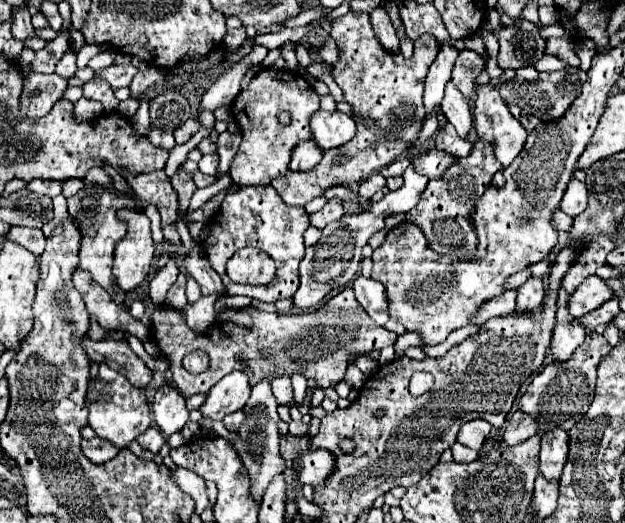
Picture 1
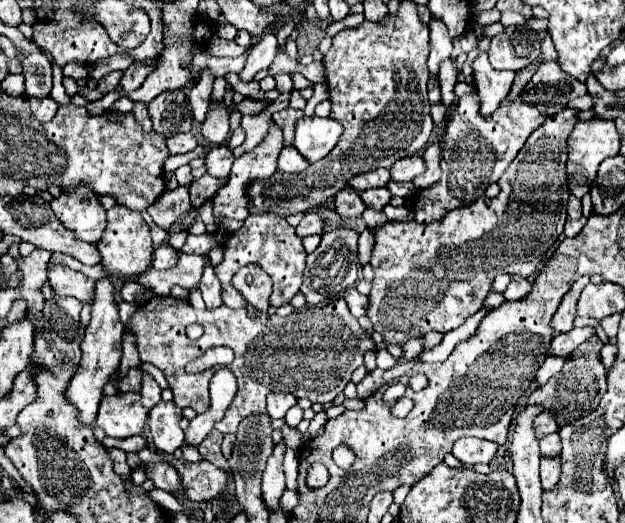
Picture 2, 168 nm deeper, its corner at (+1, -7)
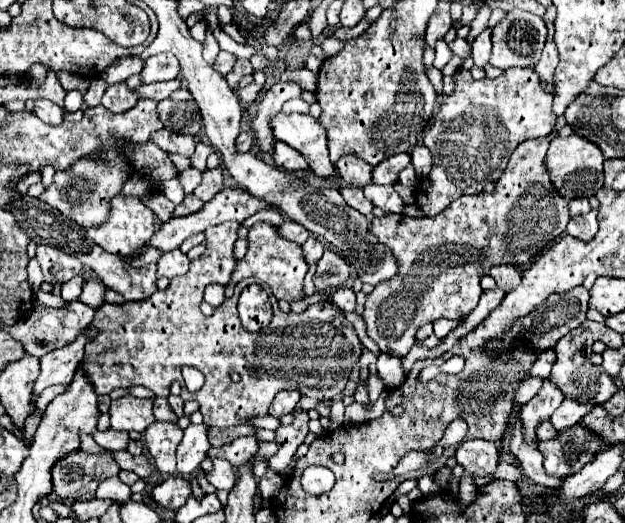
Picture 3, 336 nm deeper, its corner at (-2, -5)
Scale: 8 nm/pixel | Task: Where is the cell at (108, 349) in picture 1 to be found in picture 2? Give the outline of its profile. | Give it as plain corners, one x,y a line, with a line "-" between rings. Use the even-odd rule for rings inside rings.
145,373
143,375
143,387
141,387
141,403
151,409
153,405
157,405
157,401
161,401
161,387

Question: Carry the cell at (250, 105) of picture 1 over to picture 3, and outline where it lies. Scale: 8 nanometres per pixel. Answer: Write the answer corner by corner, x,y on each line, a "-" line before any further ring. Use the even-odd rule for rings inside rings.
300,97
298,99
290,99
290,101
284,103
282,111
284,113
308,113
308,103
302,101

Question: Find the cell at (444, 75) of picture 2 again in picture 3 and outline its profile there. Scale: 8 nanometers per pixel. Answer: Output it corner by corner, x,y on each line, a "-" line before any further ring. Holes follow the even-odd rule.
440,41
436,43
436,61
434,61
434,67
436,69
444,69
444,65
452,59
452,51
450,47
446,45
446,41

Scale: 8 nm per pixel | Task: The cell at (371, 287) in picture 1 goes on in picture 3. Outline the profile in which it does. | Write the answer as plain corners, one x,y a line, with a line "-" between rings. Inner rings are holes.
342,287
342,289
336,289
330,299
344,311
354,311
356,309
356,293
350,289
350,287

